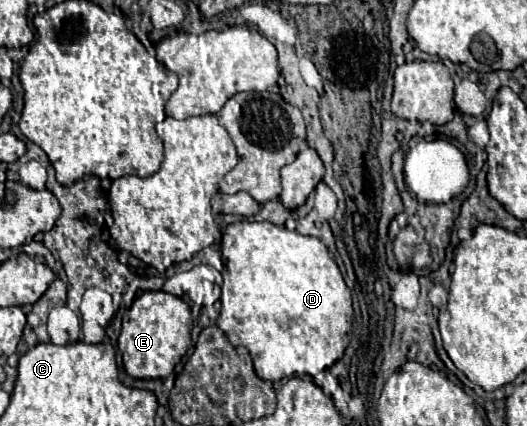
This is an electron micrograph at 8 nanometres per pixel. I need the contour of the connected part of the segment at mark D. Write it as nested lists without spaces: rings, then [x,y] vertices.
[[[242,220],[242,222],[234,222],[234,224],[228,224],[226,230],[222,234],[220,243],[220,252],[223,262],[223,270],[221,272],[223,283],[221,285],[221,310],[220,316],[218,316],[218,328],[222,328],[222,332],[226,334],[226,338],[230,340],[232,346],[244,346],[252,360],[254,360],[254,370],[256,374],[266,380],[266,382],[280,382],[282,378],[292,378],[292,376],[316,376],[320,374],[322,370],[330,368],[336,360],[342,358],[346,346],[348,346],[348,338],[352,332],[352,296],[336,262],[328,256],[328,250],[326,246],[318,240],[318,238],[312,238],[312,236],[302,236],[298,232],[290,232],[286,228],[278,228],[270,222],[248,222],[248,220]]]

